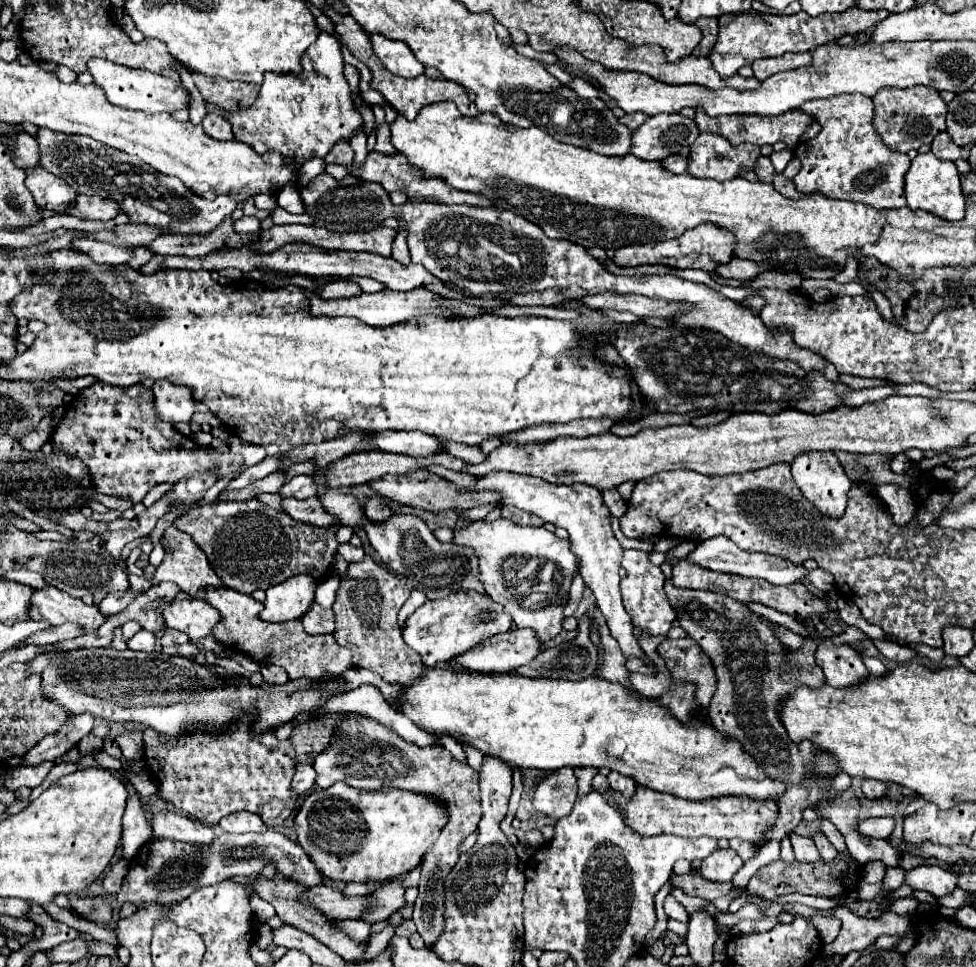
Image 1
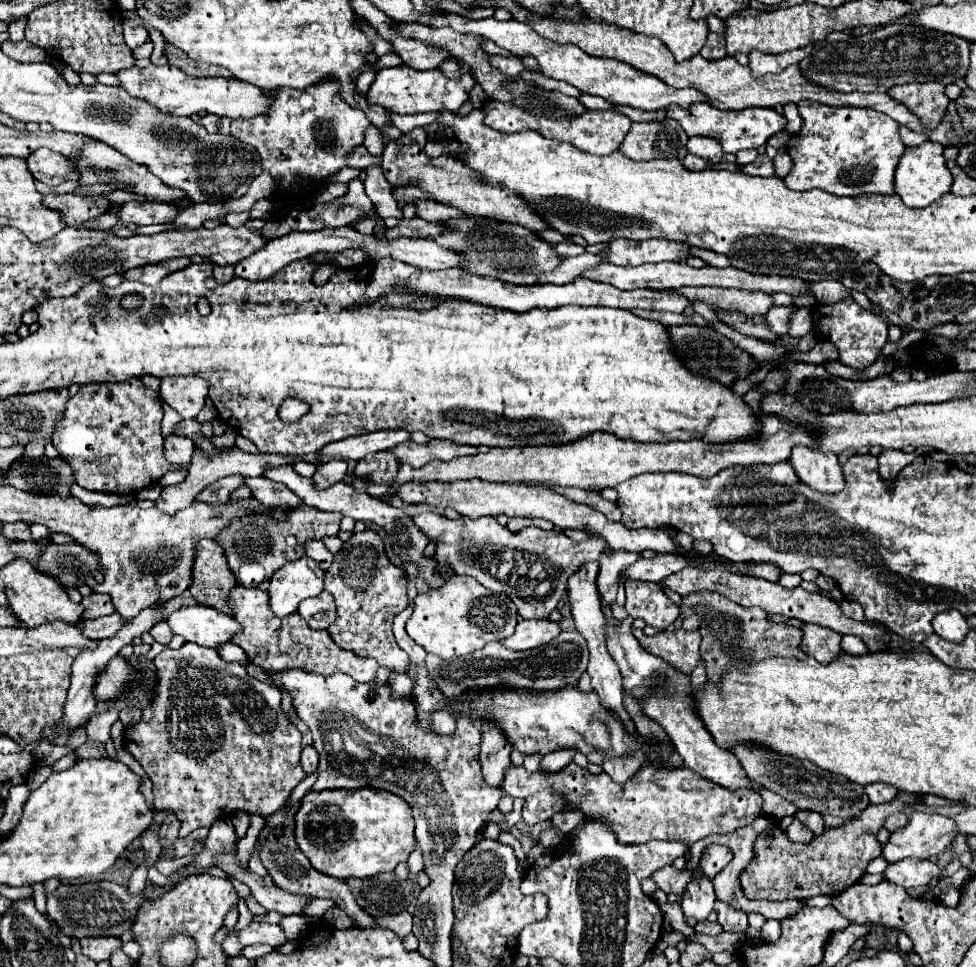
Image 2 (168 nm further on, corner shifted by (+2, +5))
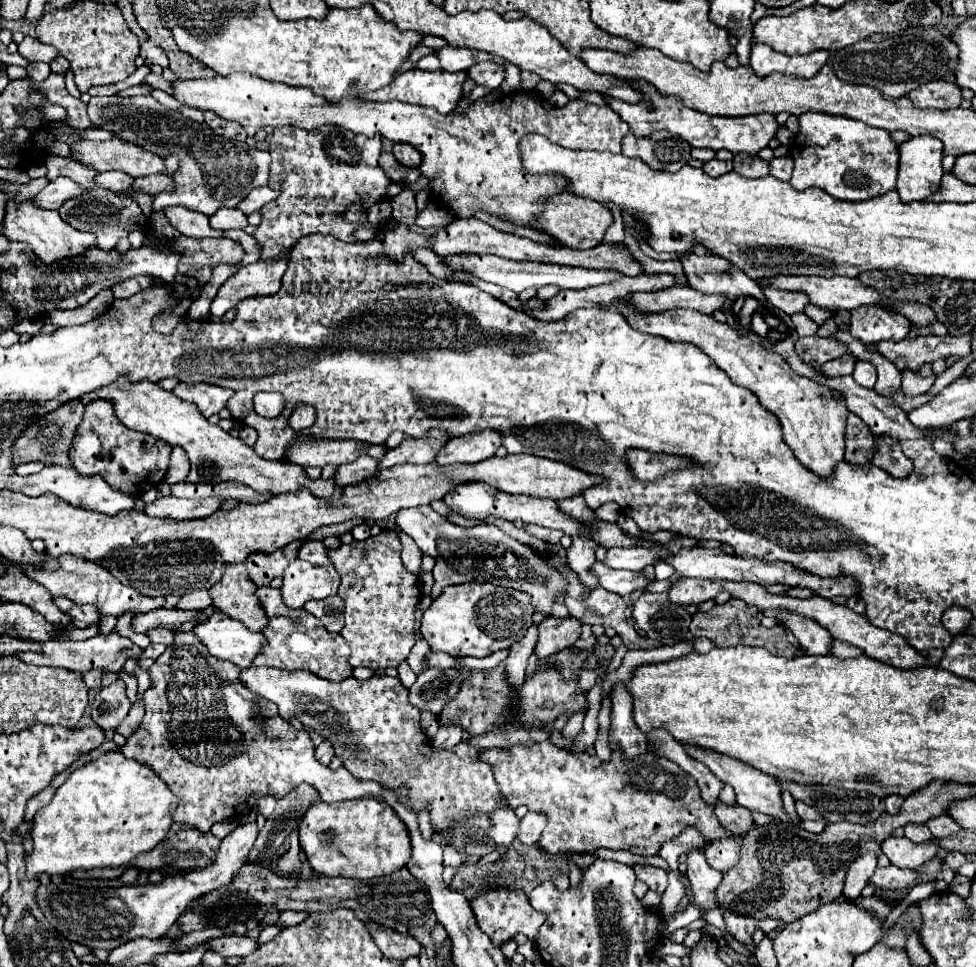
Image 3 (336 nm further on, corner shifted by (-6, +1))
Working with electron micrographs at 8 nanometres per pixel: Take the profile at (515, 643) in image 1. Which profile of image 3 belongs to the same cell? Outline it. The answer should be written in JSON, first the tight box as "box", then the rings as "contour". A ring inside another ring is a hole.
{"box":[537,617,581,659],"contour":[[[547,617],[539,623],[539,641],[537,641],[537,657],[545,659],[561,649],[569,649],[581,637],[581,623],[575,617]]]}

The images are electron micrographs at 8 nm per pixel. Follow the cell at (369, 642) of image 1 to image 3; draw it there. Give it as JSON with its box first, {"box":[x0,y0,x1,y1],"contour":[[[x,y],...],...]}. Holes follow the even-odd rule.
{"box":[327,529,421,671],"contour":[[[385,529],[365,543],[355,543],[355,553],[353,545],[341,545],[327,549],[327,555],[337,573],[341,573],[337,591],[345,603],[345,627],[341,635],[351,649],[351,667],[369,667],[375,671],[397,667],[415,645],[415,607],[421,597],[419,577],[405,569],[401,561],[397,533]]]}

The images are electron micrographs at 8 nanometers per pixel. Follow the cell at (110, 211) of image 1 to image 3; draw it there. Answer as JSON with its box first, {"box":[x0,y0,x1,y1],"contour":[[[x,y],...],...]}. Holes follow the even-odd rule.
{"box":[165,207,223,239],"contour":[[[167,207],[165,215],[171,221],[171,225],[185,237],[195,237],[195,239],[223,237],[221,231],[209,227],[209,217],[205,217],[203,213],[193,213],[185,207]]]}

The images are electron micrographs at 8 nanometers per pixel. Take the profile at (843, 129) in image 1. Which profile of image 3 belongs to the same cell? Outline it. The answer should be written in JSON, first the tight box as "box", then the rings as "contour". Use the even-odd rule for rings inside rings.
{"box":[789,113,899,201],"contour":[[[805,113],[797,119],[799,133],[791,149],[795,169],[789,181],[793,189],[821,187],[841,201],[865,201],[895,189],[899,153],[889,133],[883,129],[869,129],[869,125],[849,121],[847,117],[829,117],[825,113]]]}

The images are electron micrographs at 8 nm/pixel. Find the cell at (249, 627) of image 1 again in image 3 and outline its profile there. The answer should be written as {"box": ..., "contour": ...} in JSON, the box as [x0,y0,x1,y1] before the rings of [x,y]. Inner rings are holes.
{"box":[253,587,351,683],"contour":[[[259,587],[257,597],[261,599],[261,605],[265,613],[269,615],[269,625],[263,629],[267,635],[265,651],[253,661],[253,665],[265,665],[265,667],[277,667],[285,671],[297,671],[305,669],[321,679],[339,683],[351,677],[351,665],[349,665],[349,647],[345,639],[339,633],[329,633],[317,617],[307,613],[305,609],[289,609],[283,603],[281,591],[273,587]]]}

